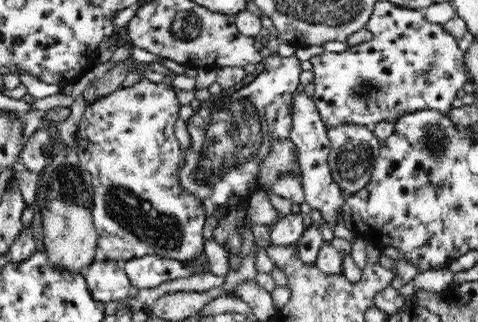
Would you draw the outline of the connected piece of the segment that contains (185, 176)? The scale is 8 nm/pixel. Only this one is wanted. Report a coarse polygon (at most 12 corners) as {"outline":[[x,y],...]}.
{"outline":[[269,53],[241,89],[186,122],[178,183],[218,215],[242,266],[240,229],[270,153],[264,107],[296,93],[295,55]]}

